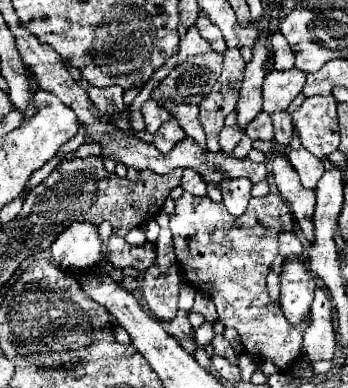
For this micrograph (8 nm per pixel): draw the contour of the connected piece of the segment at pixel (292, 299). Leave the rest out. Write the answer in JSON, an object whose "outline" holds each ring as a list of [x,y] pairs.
{"outline":[[[304,258],[286,260],[282,266],[282,290],[280,290],[280,306],[290,324],[300,324],[306,320],[310,312],[310,304],[314,300],[316,278],[308,268],[304,268]]]}

